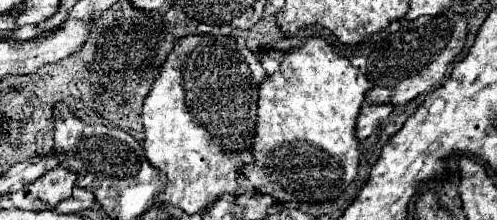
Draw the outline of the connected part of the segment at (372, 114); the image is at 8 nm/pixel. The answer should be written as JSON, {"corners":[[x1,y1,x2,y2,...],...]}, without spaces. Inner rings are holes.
{"corners":[[364,103,358,115,358,125,356,125,356,137,358,139,366,139,368,135,372,135,372,131,392,113,392,105,390,103,380,103,380,105,368,105]]}

